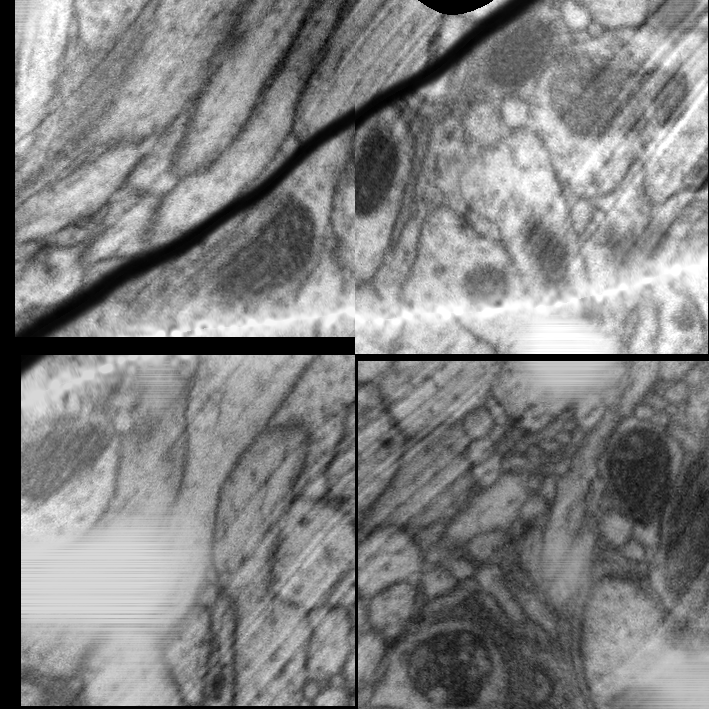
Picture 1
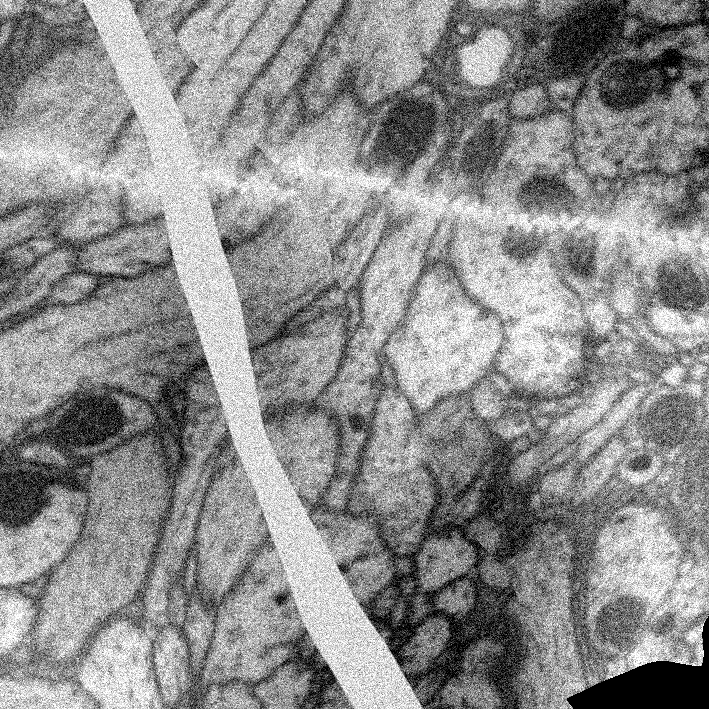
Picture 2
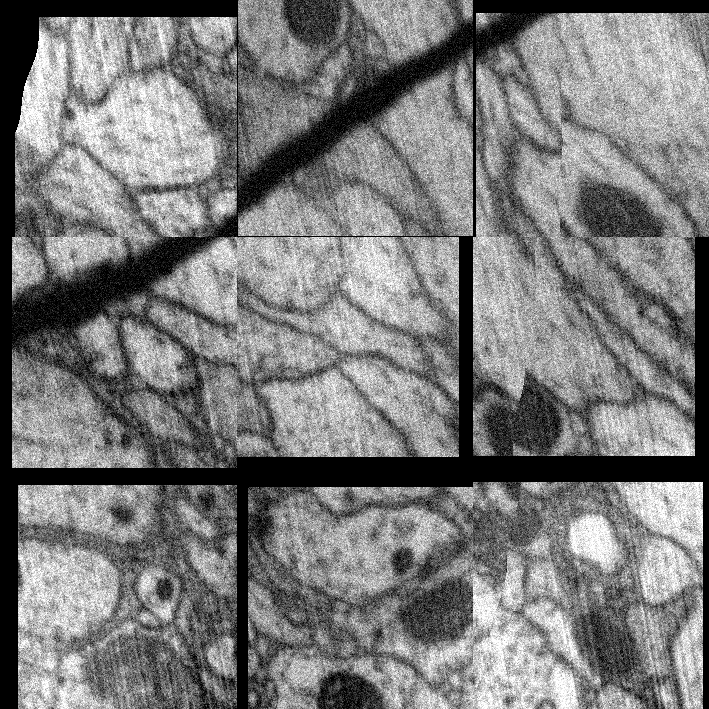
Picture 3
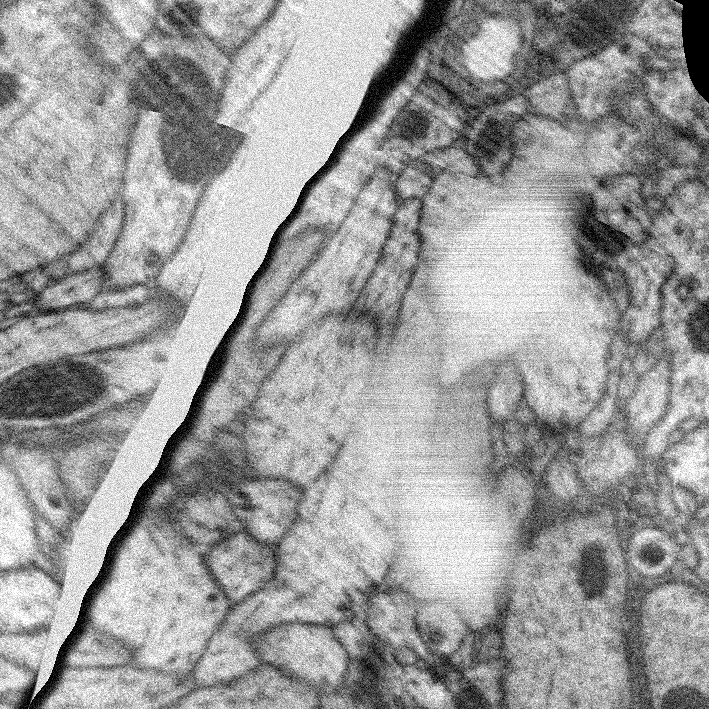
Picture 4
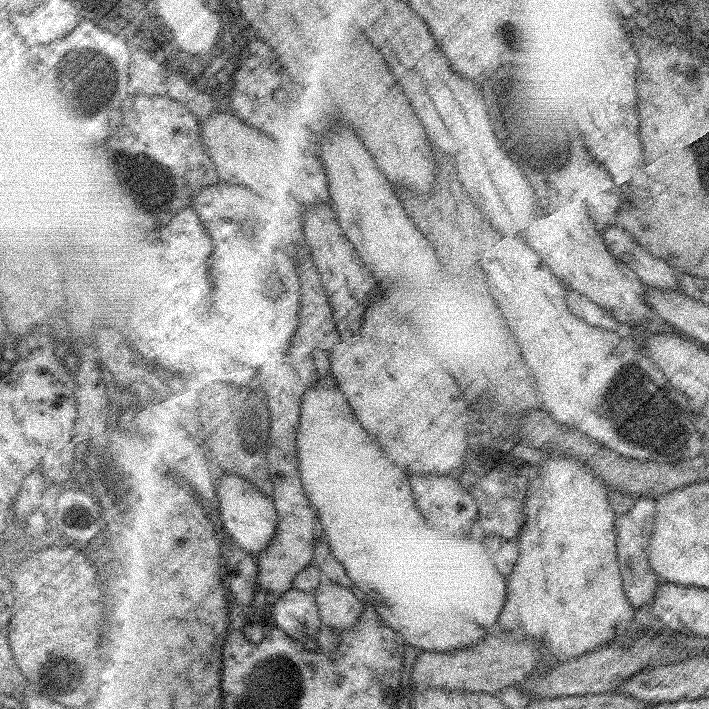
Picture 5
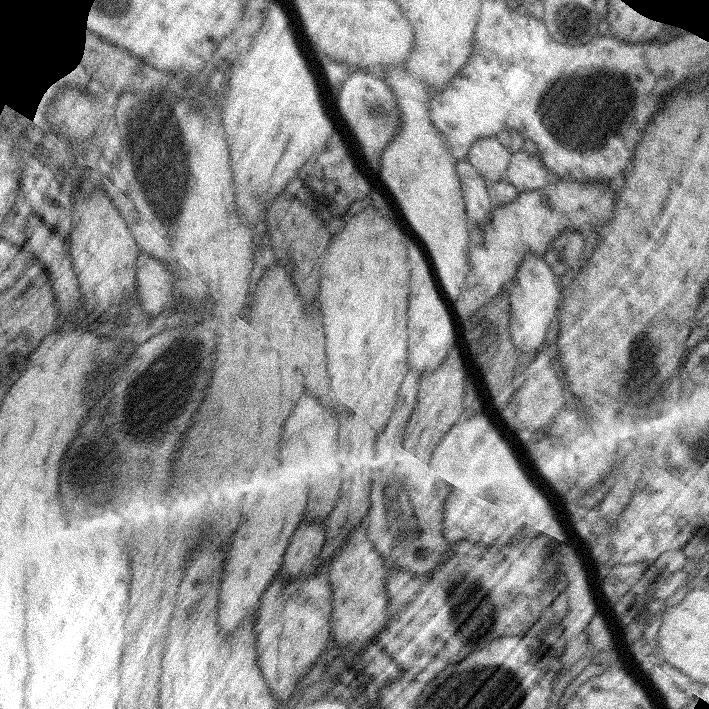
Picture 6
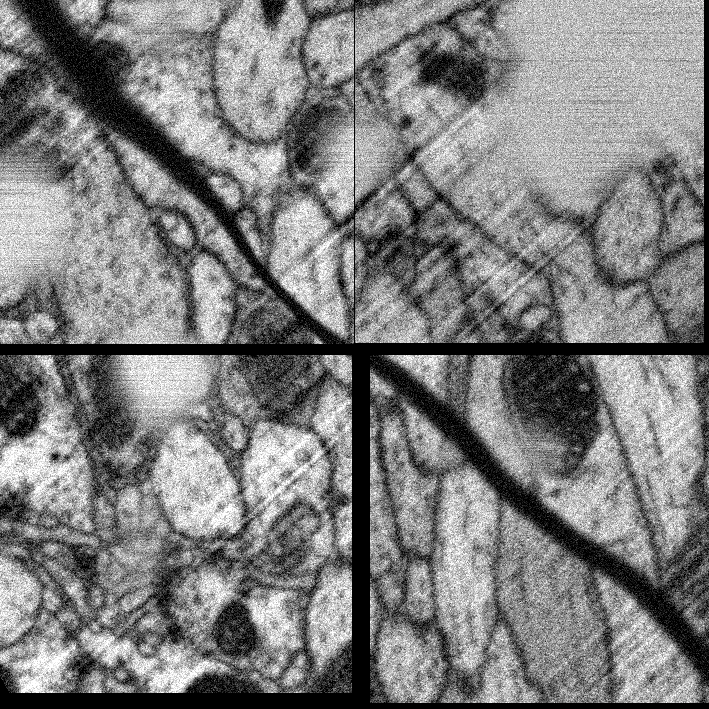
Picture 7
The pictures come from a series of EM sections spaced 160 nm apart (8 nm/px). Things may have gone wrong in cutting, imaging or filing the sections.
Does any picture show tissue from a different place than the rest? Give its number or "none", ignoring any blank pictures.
none

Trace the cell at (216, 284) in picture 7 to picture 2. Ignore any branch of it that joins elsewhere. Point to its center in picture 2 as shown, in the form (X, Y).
(446, 558)

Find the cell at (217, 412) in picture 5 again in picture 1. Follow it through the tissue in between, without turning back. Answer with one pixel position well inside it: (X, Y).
(434, 481)

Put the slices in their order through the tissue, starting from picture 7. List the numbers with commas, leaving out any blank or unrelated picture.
7, 6, 5, 4, 3, 2, 1

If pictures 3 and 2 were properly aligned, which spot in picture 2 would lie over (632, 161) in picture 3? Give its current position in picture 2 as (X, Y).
(111, 134)

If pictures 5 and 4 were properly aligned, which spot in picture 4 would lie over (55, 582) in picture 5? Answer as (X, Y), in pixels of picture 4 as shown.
(690, 618)

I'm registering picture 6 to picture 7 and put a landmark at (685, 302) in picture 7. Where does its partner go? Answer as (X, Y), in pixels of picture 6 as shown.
(31, 304)

